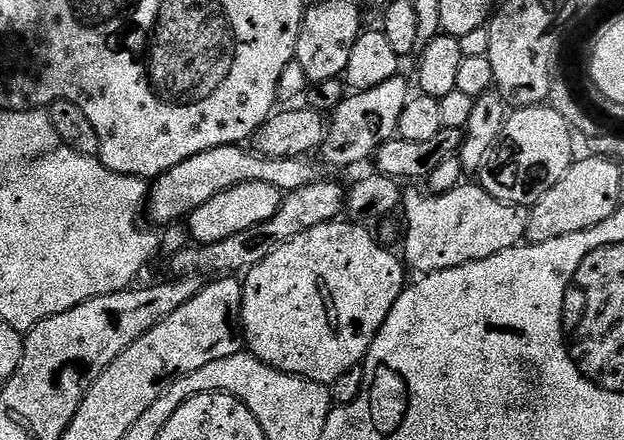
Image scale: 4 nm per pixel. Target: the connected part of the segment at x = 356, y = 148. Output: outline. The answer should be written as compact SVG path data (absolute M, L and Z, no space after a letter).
M399 77L389 79L376 89L347 94L346 100L332 113L326 142L320 148L320 156L330 167L354 167L365 159L373 160L389 139L395 138L400 125L400 113L412 97L412 87Z

